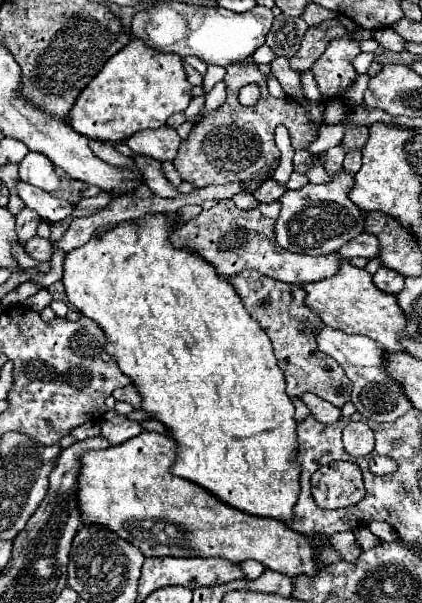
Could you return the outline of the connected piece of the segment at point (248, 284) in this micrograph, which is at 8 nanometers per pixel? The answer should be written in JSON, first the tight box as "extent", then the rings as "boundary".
{"extent":[230,271,352,407],"boundary":[[[242,271],[238,275],[232,275],[230,283],[234,285],[236,293],[242,297],[242,303],[252,315],[252,319],[256,319],[270,337],[274,355],[278,359],[278,367],[286,377],[286,393],[290,397],[302,397],[304,393],[312,392],[336,407],[348,403],[352,393],[350,387],[352,383],[344,375],[340,363],[330,355],[322,353],[316,345],[316,329],[320,329],[320,325],[324,323],[316,313],[312,313],[304,305],[306,291],[300,285],[268,279],[258,271]]]}

